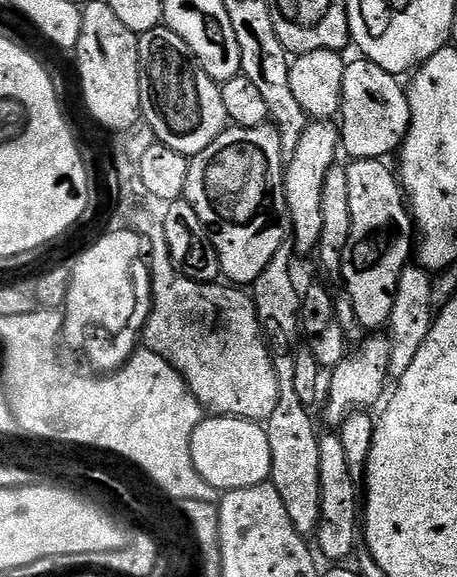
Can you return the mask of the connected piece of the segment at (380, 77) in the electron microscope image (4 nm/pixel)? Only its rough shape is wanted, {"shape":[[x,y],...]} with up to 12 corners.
{"shape":[[364,59],[343,75],[346,158],[388,158],[409,130],[394,74]]}

